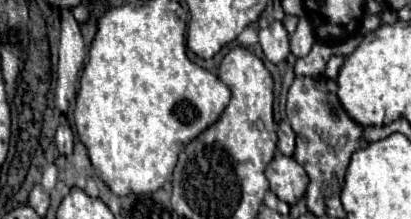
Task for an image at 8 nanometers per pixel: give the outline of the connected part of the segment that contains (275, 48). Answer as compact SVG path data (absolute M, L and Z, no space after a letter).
M273 21L267 29L259 31L259 45L271 63L281 63L289 57L289 35L281 21Z

